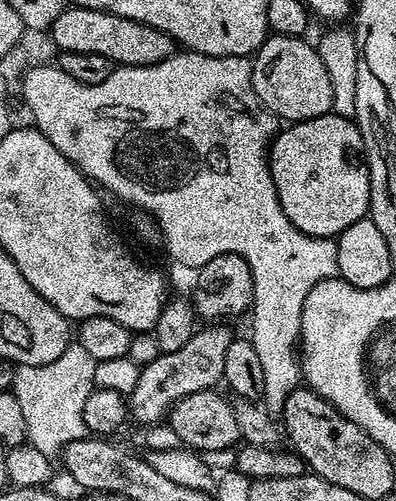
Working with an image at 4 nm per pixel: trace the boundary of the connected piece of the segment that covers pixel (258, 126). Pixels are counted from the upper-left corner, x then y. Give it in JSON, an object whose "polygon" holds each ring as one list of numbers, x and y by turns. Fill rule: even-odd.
{"polygon":[[174,51,167,59,154,65,123,65,114,68,113,73,107,75,107,79,103,79,103,83,95,83,94,85,79,83,75,79,71,79,71,75,67,75,67,71,63,71,56,64,48,63,27,70,20,78,19,85,21,85,21,97,25,100,30,115,33,116,32,124,35,128,43,135,47,135,47,139,51,139,51,143,55,143,57,150,63,155,67,155,67,159,74,161,90,182,96,183,106,194,108,194,107,192,114,193,119,200,126,201,129,205,138,205,141,211,152,217,157,222,160,240,162,242,165,240,166,251,179,264,186,265,190,271,196,271,202,265,211,263,211,259,228,253,239,255,249,264,253,280,253,304,251,306,253,335,251,335,251,342,256,354,259,355,262,367,263,405,270,414,280,414,287,395,292,389,298,388,299,382,302,380,298,345,301,340,303,303,307,299,311,287,315,287,320,281,326,281,329,277,338,276,339,251,336,240,307,235,303,231,299,231,299,227,295,227,295,223,291,223,291,219,287,219,287,215,283,215,283,207,279,203,279,195,275,191,273,176,269,170,269,146,272,145,274,137,279,132,279,121,255,95,252,60,249,57,205,57,201,53]]}

